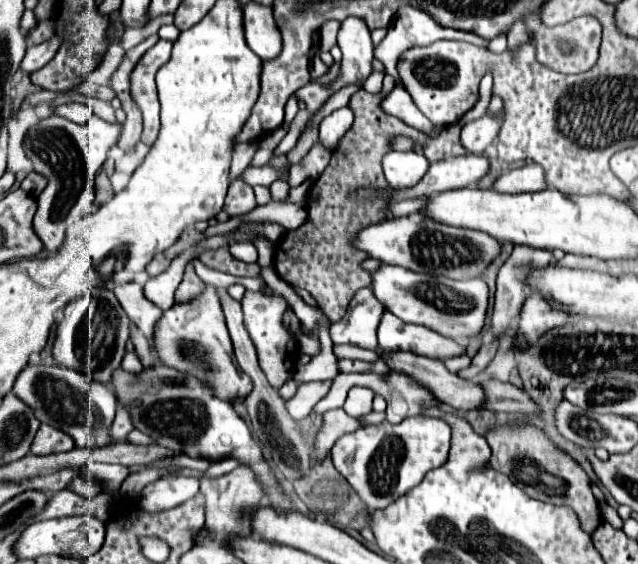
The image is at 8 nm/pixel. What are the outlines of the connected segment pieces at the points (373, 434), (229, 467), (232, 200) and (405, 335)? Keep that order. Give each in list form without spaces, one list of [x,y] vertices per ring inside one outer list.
[[[420,415],[404,419],[398,425],[384,421],[342,435],[332,447],[332,461],[368,509],[384,509],[416,487],[430,469],[446,463],[450,439],[452,429],[442,419]]]
[[[233,457],[214,462],[205,472],[208,477],[219,477],[236,469],[240,463]]]
[[[240,175],[232,181],[232,185],[228,189],[224,211],[230,217],[234,217],[234,215],[248,213],[254,207],[256,207],[256,203],[254,203],[254,191],[251,186],[243,181],[242,175]]]
[[[384,313],[378,327],[378,351],[414,351],[430,359],[448,359],[462,355],[466,347],[422,325],[412,325],[396,315]]]

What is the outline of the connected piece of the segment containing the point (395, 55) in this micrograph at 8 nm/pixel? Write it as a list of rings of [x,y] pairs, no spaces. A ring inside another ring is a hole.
[[[402,7],[402,9],[398,11],[398,15],[396,15],[394,25],[388,27],[386,39],[374,49],[374,57],[376,57],[378,61],[382,61],[384,67],[386,67],[386,73],[392,75],[392,77],[398,81],[396,65],[398,65],[398,59],[400,59],[402,51],[408,51],[410,47],[424,47],[424,45],[430,45],[430,43],[440,41],[440,39],[456,39],[456,41],[466,41],[466,43],[480,45],[480,47],[486,47],[486,45],[488,45],[488,39],[482,39],[480,35],[474,35],[474,33],[468,33],[468,31],[456,31],[456,29],[440,27],[440,25],[434,23],[434,19],[432,19],[430,15],[426,15],[424,11],[414,9],[414,7]]]

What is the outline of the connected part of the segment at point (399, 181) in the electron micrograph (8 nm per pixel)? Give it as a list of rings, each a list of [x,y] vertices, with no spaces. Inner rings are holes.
[[[392,151],[384,157],[384,175],[392,189],[412,189],[428,171],[424,155],[410,155],[404,151]]]

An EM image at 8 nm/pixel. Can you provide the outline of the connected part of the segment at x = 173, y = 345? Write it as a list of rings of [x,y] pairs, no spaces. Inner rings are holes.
[[[206,287],[206,291],[190,303],[180,303],[164,311],[162,319],[158,319],[158,331],[154,331],[152,345],[160,363],[178,367],[178,371],[190,371],[190,375],[198,375],[202,383],[210,383],[210,387],[214,387],[214,395],[218,395],[218,399],[234,403],[236,399],[248,397],[252,379],[236,363],[214,287]]]

